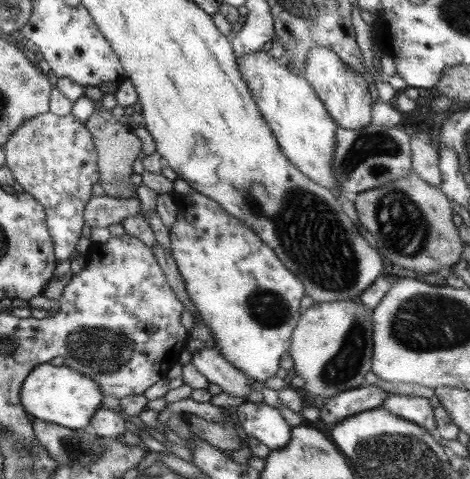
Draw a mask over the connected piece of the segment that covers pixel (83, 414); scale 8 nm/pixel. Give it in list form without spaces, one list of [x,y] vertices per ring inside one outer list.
[[[43,363],[36,365],[21,386],[21,404],[30,418],[54,423],[68,429],[90,428],[92,417],[101,407],[102,394],[99,384],[67,365]]]

